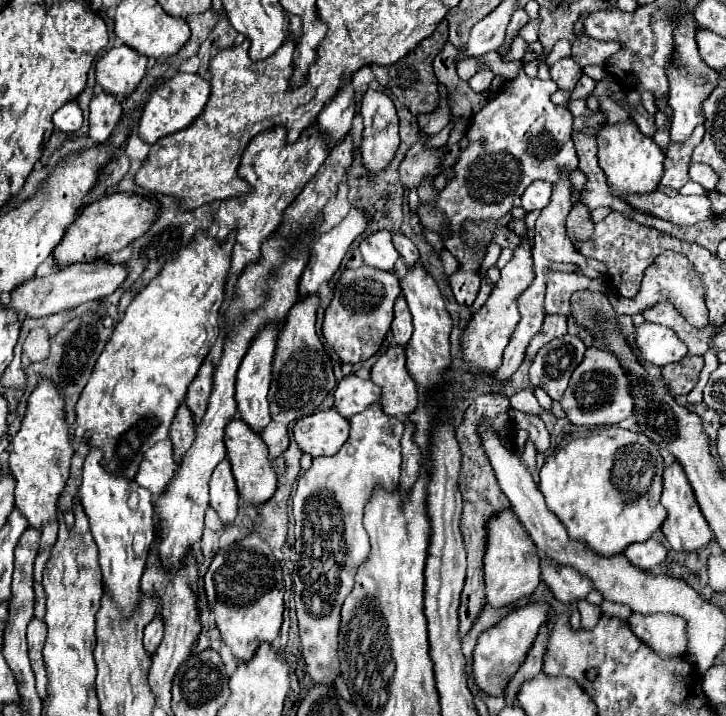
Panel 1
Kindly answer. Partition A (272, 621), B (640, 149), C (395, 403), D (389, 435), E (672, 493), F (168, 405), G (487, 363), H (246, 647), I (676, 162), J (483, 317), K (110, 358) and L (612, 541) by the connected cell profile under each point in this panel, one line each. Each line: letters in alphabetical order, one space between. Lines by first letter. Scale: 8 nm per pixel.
A H
B
C
D
E
F K
G J
I
L

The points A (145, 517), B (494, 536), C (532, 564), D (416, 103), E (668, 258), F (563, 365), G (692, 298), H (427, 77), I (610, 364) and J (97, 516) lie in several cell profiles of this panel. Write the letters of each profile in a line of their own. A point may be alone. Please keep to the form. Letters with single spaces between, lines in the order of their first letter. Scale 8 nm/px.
A J
B C
D H
E G
F
I

